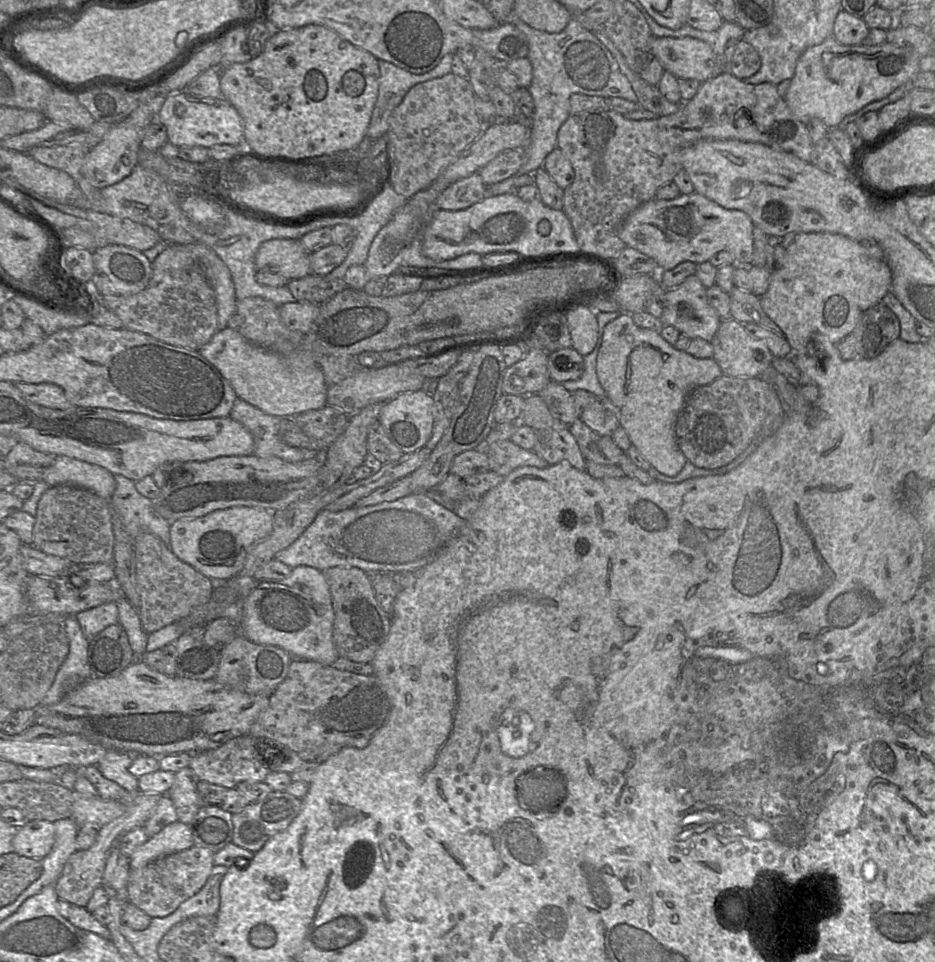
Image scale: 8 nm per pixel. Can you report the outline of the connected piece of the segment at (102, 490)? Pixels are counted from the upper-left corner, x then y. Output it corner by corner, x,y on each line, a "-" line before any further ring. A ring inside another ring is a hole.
57,456
53,463
44,469
42,481
51,487
74,485
85,488
107,501
116,487
114,475
107,469
66,456

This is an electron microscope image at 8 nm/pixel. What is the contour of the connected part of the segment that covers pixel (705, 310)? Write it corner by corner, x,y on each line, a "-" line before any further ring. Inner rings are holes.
690,275
678,287
666,289
664,308
659,318
664,326
674,326
690,339
711,341
722,319
709,304
707,288
696,275

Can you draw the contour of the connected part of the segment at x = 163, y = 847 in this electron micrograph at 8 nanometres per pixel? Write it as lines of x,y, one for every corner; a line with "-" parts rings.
180,821
173,822
133,851
128,858
130,870
140,869
158,858
186,850
193,845
190,826

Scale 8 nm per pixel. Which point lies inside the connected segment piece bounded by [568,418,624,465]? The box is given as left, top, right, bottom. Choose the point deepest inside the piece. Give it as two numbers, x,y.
601,449

